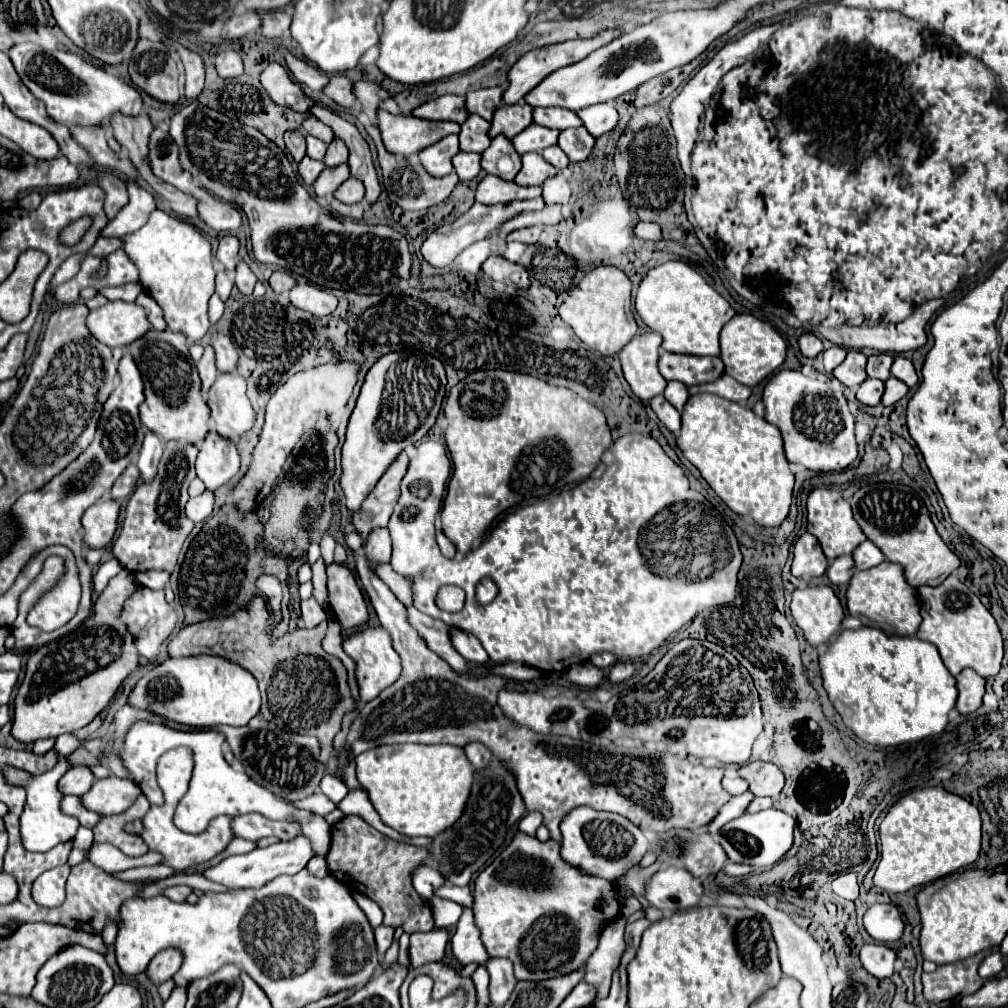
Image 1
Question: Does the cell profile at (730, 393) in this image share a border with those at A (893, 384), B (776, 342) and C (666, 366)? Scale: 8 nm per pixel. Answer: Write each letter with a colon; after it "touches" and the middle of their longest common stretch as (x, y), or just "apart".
A: apart
B: touches (737, 380)
C: touches (706, 382)

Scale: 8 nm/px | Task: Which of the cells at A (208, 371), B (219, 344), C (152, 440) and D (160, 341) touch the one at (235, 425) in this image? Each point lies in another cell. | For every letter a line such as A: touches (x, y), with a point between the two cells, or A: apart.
A: touches (212, 384)
B: touches (226, 372)
C: apart
D: touches (209, 412)

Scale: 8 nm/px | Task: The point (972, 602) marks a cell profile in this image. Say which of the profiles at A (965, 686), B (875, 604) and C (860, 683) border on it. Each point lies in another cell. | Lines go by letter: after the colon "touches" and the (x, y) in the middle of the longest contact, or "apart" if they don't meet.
A: touches (973, 669)
B: touches (919, 611)
C: touches (938, 652)

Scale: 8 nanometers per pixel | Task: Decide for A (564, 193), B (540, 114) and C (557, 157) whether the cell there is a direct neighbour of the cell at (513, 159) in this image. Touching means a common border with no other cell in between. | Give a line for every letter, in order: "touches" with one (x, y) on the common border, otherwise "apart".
A: apart
B: apart
C: apart

